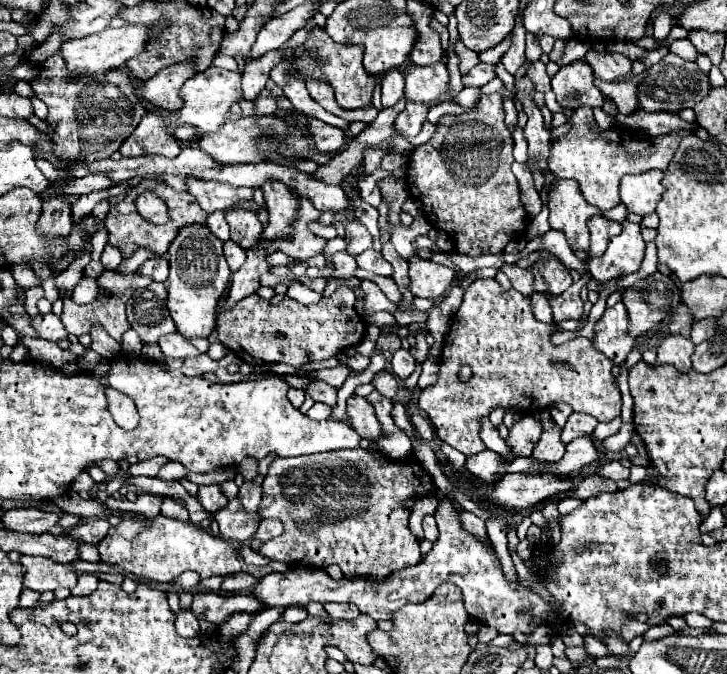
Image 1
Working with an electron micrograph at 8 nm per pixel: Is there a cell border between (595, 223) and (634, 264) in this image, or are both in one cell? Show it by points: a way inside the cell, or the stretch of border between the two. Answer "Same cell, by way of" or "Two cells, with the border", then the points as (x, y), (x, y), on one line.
Two cells, with the border (590, 257), (602, 256), (605, 253), (609, 240), (622, 232), (621, 224)

